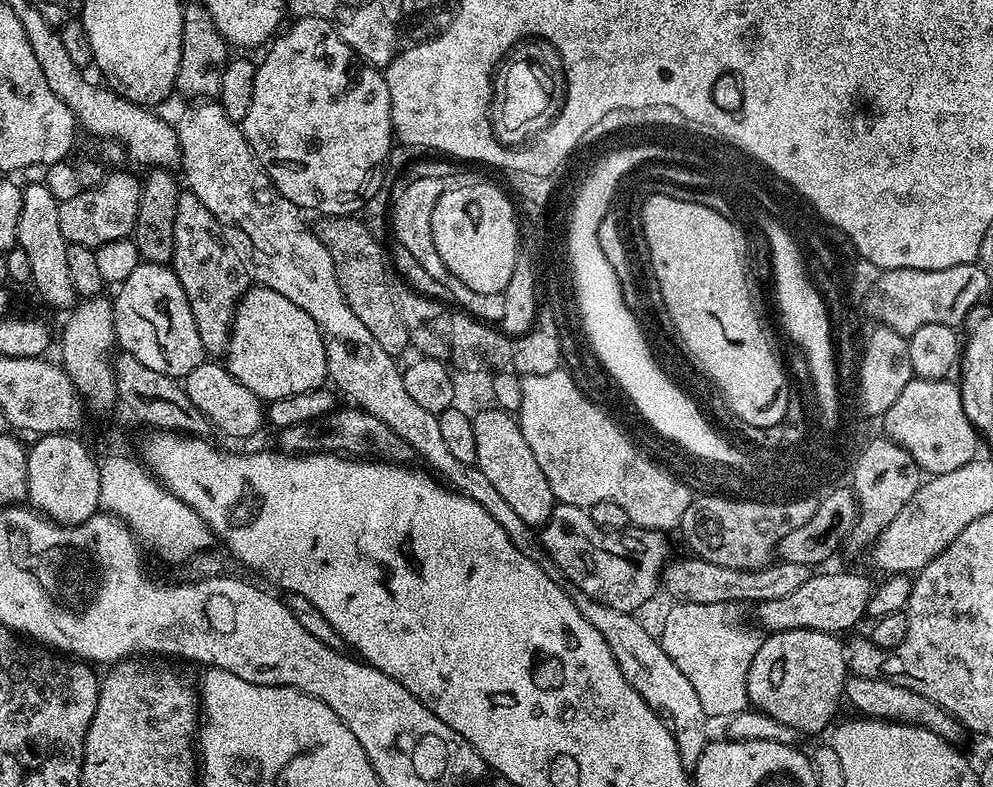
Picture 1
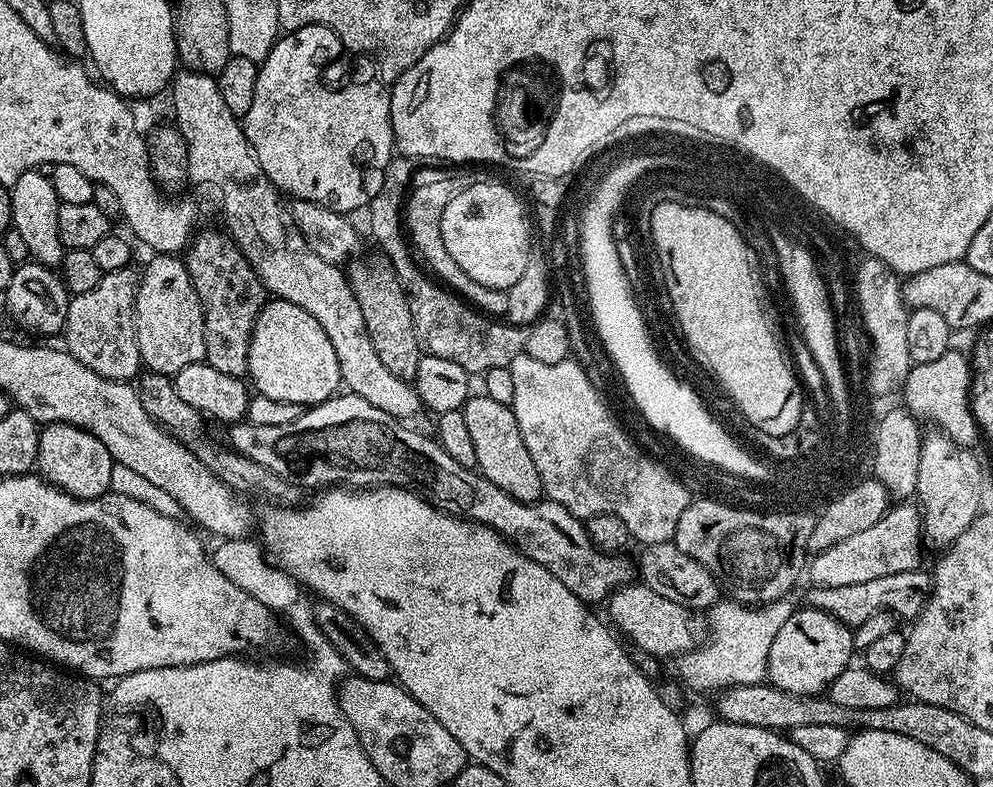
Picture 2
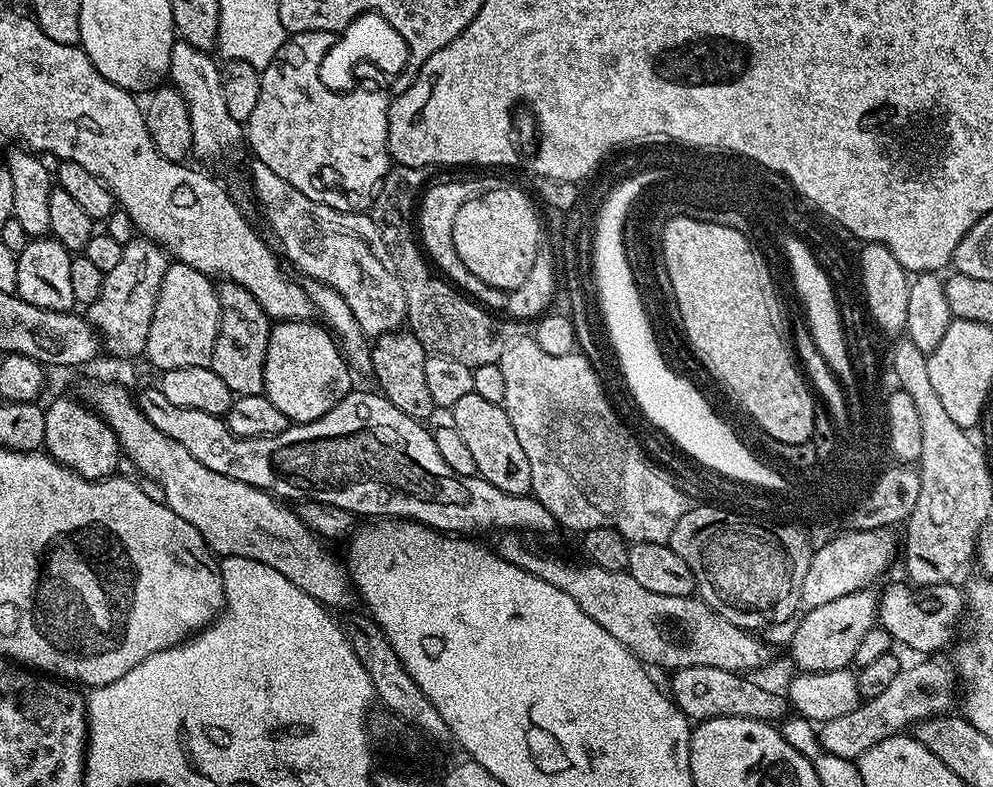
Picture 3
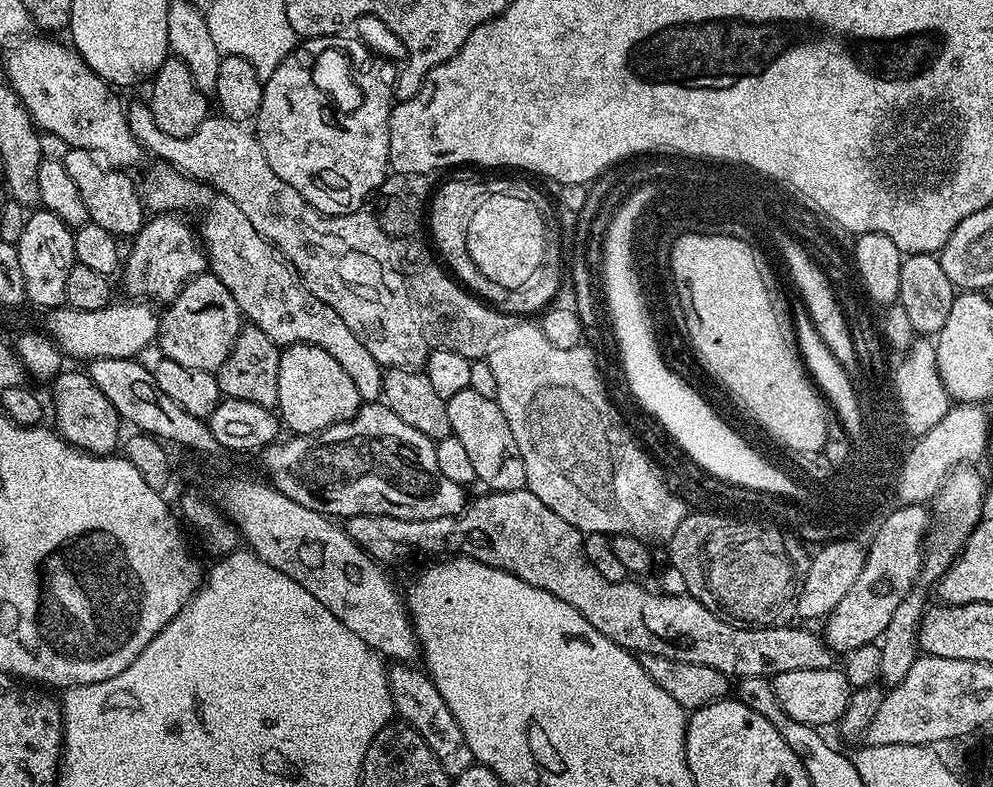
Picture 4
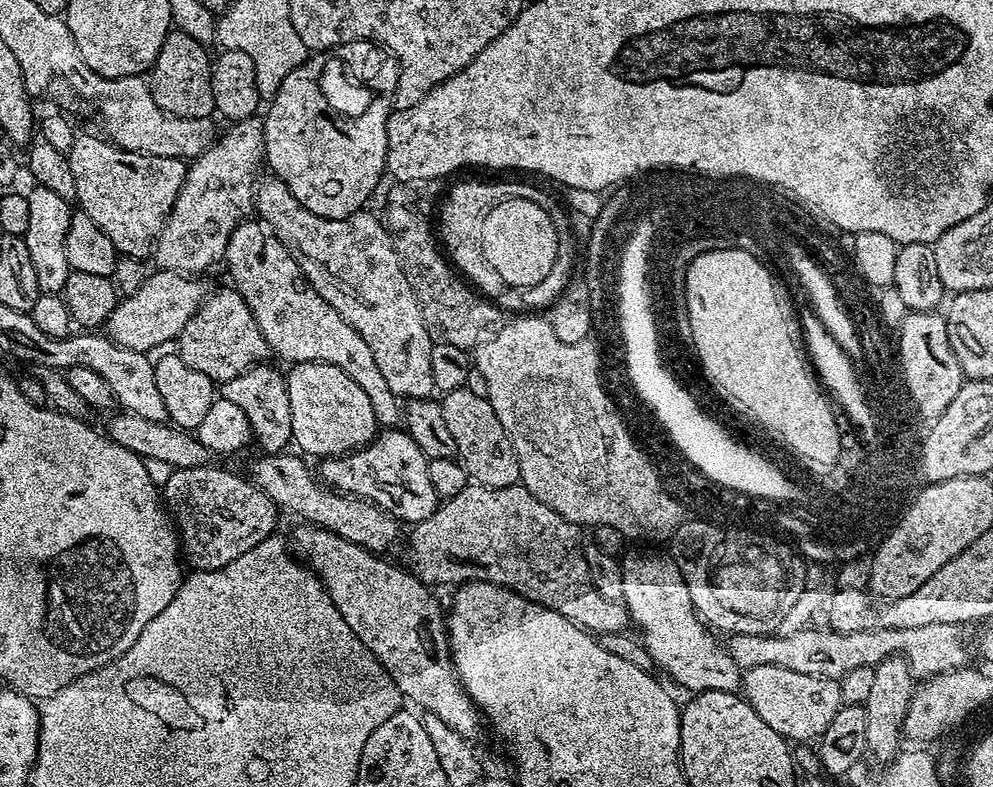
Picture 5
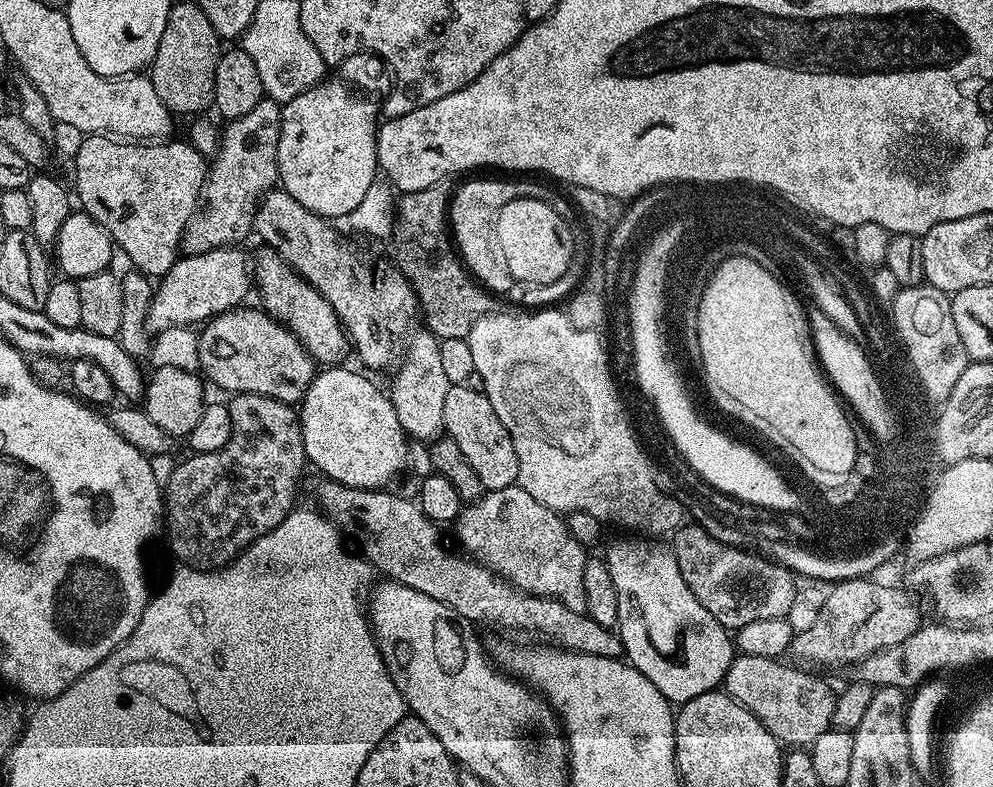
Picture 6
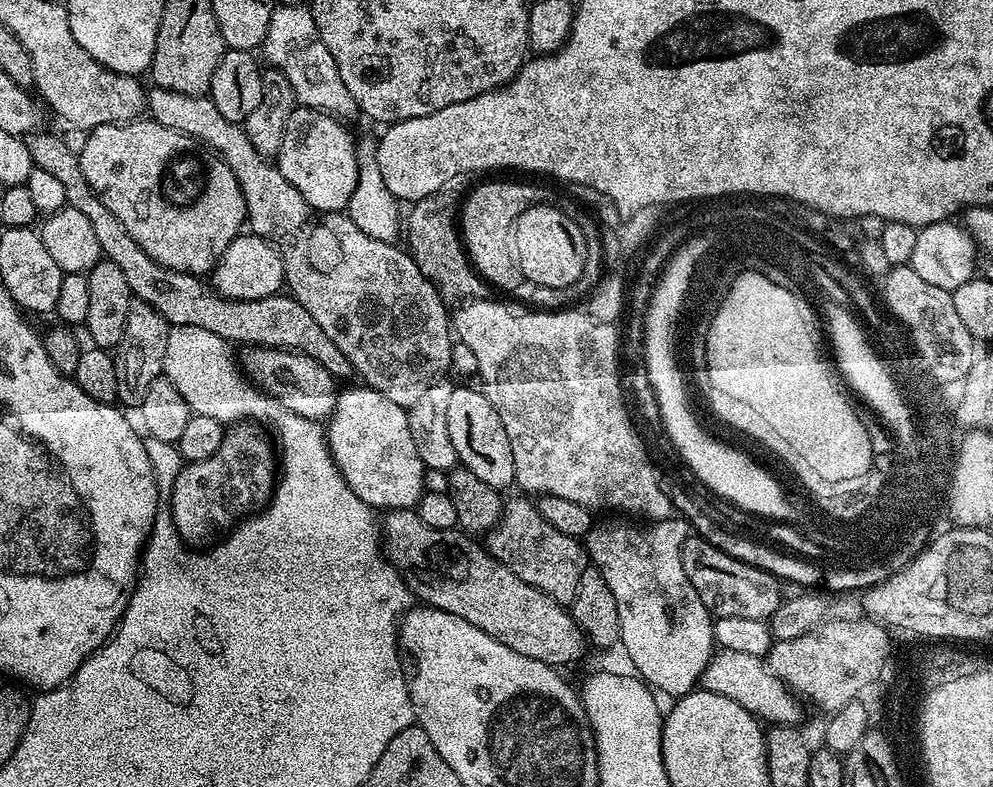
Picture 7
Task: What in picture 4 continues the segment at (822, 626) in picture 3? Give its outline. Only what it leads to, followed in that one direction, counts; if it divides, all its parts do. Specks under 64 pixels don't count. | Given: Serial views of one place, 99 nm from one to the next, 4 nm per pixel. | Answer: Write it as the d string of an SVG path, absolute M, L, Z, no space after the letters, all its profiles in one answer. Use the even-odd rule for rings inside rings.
M923 503L896 506L896 509L881 522L880 529L877 530L876 537L872 540L872 545L867 545L864 568L850 586L850 590L846 590L846 598L842 598L842 602L838 602L835 610L828 613L826 617L828 625L825 626L824 632L822 631L822 639L833 653L849 654L858 646L866 646L881 639L899 602L906 598L908 591L917 587L920 568L924 562L925 539L929 531L930 512Z

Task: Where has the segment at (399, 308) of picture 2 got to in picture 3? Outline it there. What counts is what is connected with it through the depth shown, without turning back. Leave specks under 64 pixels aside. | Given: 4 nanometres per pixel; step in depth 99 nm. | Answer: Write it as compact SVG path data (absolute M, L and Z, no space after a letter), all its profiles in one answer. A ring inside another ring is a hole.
M397 330L387 332L384 336L375 337L372 344L372 371L376 376L375 387L402 414L421 422L427 421L427 416L434 412L434 405L430 398L430 389L426 386L426 358L422 342L411 330Z

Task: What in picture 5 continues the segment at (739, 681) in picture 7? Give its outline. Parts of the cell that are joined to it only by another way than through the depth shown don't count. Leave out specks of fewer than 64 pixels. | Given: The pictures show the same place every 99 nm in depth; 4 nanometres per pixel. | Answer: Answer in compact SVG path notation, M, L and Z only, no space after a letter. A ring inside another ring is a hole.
M754 666L742 676L742 695L758 718L789 742L815 741L830 726L834 714L842 706L837 681L821 676L797 674L795 670L782 670L782 666Z

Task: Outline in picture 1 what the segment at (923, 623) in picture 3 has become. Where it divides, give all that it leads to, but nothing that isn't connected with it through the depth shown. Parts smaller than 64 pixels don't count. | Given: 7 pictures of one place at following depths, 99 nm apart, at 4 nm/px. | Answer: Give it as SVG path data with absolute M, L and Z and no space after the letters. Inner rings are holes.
M820 570L817 571L815 574L812 574L809 579L799 587L798 590L791 592L789 595L785 595L782 598L775 599L773 601L762 601L755 605L754 610L756 610L756 620L761 629L765 633L771 634L773 632L785 632L786 630L818 630L819 632L831 632L833 634L841 634L840 632L844 632L847 628L852 628L855 626L856 623L859 622L860 619L865 619L867 610L868 610L868 603L870 602L870 598L872 597L872 589L874 587L873 581L868 581L866 577L863 576L860 572L824 572L828 570Z

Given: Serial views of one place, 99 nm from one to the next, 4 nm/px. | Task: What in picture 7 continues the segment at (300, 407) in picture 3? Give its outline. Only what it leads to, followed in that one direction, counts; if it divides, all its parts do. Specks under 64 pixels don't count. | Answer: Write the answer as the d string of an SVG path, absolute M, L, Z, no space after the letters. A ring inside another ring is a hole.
M367 386L348 388L336 397L336 408L326 421L328 445L332 451L339 470L346 482L362 502L366 502L373 510L395 510L398 508L415 509L425 494L424 475L426 469L422 458L418 458L418 449L414 446L414 434L410 432L407 411L398 406L398 402L390 402L386 394Z

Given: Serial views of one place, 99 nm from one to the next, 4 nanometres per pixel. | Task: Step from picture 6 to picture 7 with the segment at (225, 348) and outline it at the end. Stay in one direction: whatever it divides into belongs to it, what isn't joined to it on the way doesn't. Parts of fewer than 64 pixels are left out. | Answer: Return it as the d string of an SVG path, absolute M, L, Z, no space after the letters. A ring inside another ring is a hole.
M252 346L242 356L242 368L245 373L269 396L273 396L282 406L307 420L327 421L336 408L338 381L314 358L301 352L289 352L286 348L263 348Z

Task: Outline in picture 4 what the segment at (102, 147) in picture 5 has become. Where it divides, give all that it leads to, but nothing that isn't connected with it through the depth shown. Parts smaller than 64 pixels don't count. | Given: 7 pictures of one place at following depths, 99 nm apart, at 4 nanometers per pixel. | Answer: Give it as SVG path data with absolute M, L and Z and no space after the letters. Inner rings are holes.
M69 148L63 161L66 170L70 173L70 179L78 185L82 202L86 202L86 214L89 221L110 230L110 234L116 237L135 237L146 219L142 192L137 181L135 184L128 177L127 171L105 166L93 153L87 152L84 148Z

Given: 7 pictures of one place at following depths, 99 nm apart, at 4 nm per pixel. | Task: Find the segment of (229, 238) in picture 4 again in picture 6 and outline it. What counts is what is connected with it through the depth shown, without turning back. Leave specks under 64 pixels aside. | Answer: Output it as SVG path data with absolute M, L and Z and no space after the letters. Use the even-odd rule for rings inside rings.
M267 246L261 249L256 260L254 256L254 288L255 291L260 291L260 296L264 299L263 311L291 330L317 365L343 365L347 361L344 359L347 358L348 352L350 356L350 341L330 302L326 302L326 298L322 298L314 290L314 286L306 283L274 249Z

